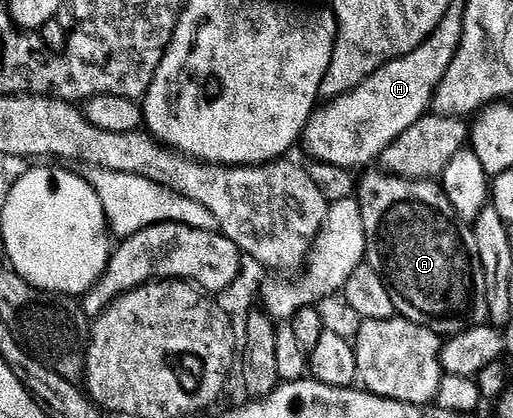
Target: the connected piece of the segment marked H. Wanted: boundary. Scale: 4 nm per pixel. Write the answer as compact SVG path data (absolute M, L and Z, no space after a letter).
M446 25L438 26L430 38L409 54L383 64L356 88L328 99L324 108L316 107L301 133L301 148L303 144L304 150L312 156L310 159L355 170L358 164L376 161L392 141L413 126L413 122L428 115L435 90L446 74L443 71L443 36L448 38L451 31Z

